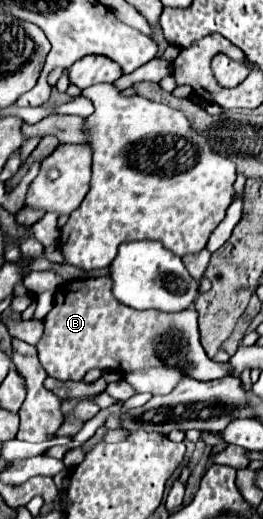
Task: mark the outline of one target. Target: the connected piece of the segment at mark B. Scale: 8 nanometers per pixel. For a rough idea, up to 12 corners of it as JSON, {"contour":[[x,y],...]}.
{"contour":[[110,278],[62,284],[36,344],[48,376],[228,364],[196,310],[134,310]]}

